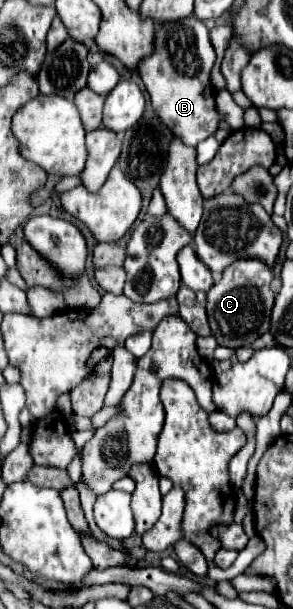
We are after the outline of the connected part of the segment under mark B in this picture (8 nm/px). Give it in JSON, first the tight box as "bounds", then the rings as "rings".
{"bounds":[139,16,223,146],"rings":[[[187,16],[179,22],[159,24],[155,32],[155,52],[141,60],[139,76],[149,92],[151,106],[161,122],[179,136],[187,146],[197,146],[201,140],[213,136],[223,120],[211,94],[211,68],[215,50],[209,40],[205,22]]]}

